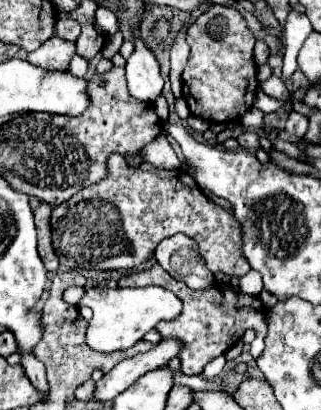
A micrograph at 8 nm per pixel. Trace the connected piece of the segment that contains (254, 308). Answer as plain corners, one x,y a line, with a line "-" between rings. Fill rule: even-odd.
155,264
153,268
145,272
129,274
119,280
119,286
147,286
147,284
157,284
161,288
173,290
183,302
181,314
171,322
159,322
157,330
161,332
161,338
173,336
185,342
185,350
179,354
181,364
183,364
181,370
185,374
201,374
205,364
211,362
211,358
223,354
225,352
225,334
231,340
231,332
235,337
240,338
247,328
253,328
257,332
253,340
253,358
259,358
259,354
263,354
263,338
267,336
267,324
265,324
265,308
259,298
245,296
239,292
239,288
231,288
223,284
217,284
215,288
199,290
199,292
191,290
185,282
179,282
173,276
169,276
159,264

